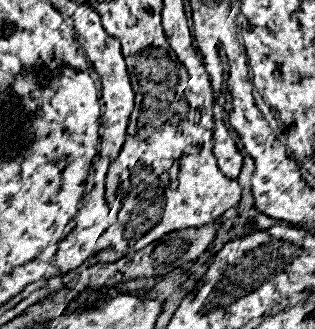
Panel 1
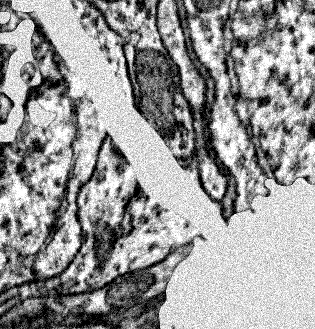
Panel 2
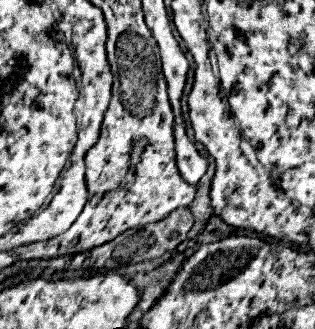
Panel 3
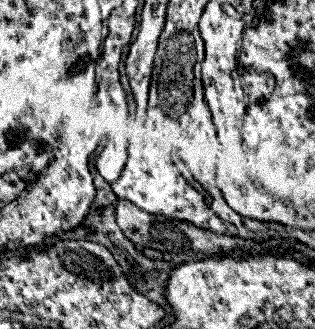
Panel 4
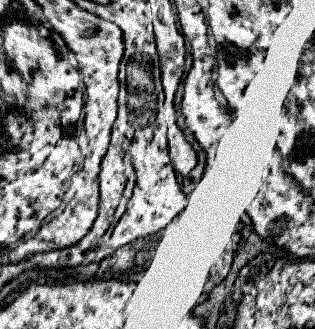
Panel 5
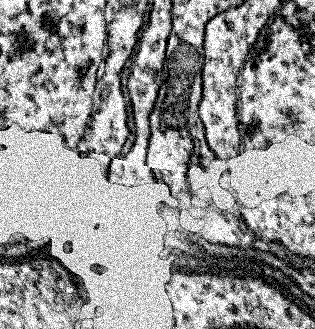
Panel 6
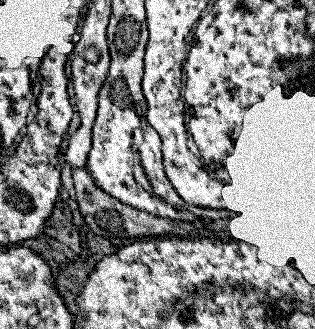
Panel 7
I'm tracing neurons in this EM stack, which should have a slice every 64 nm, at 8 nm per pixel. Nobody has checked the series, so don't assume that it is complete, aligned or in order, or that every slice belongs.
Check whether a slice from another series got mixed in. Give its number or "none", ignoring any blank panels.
none

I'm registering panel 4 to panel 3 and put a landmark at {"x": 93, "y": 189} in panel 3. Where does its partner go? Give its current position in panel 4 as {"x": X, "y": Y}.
{"x": 211, "y": 175}

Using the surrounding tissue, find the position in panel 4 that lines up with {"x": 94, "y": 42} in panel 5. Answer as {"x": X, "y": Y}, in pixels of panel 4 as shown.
{"x": 223, "y": 20}

